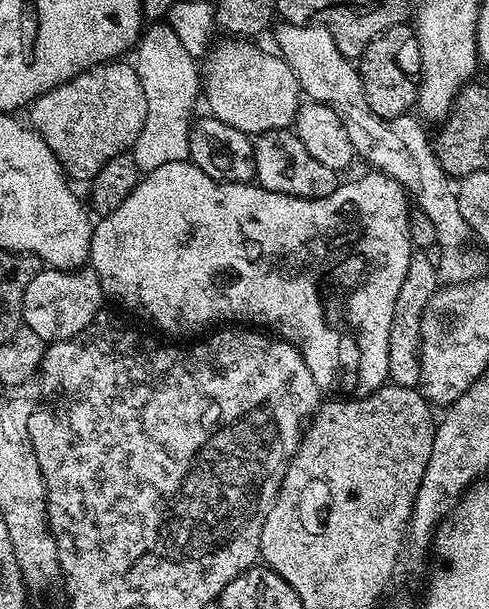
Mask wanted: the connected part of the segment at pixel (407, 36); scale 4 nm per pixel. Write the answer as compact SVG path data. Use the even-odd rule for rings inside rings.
M408 25L387 27L364 50L364 54L358 60L360 80L364 86L366 101L378 117L393 119L399 115L409 114L416 107L418 87L414 77L419 76L421 65L422 57L418 49L416 32Z

